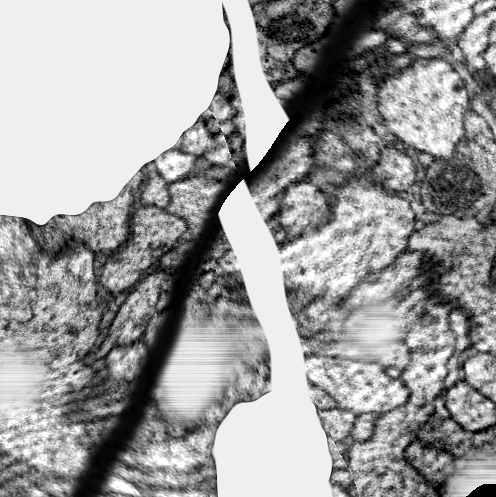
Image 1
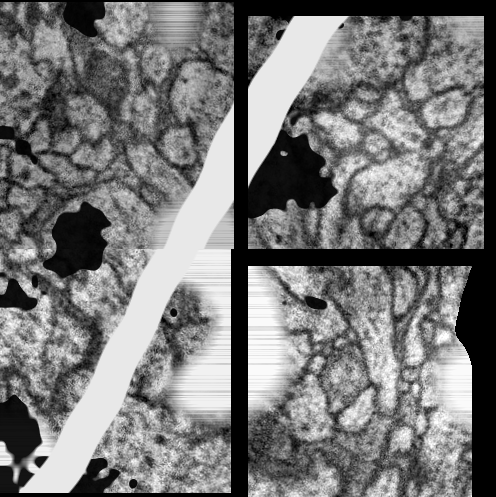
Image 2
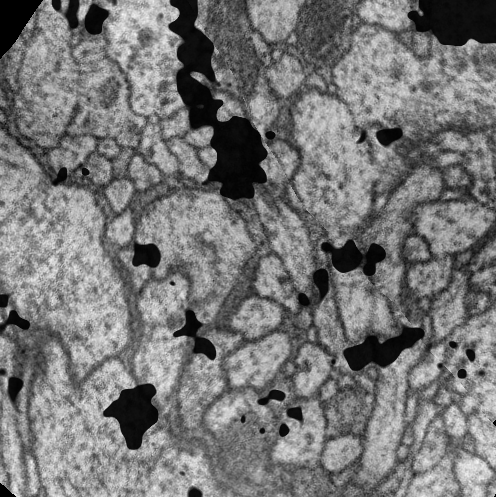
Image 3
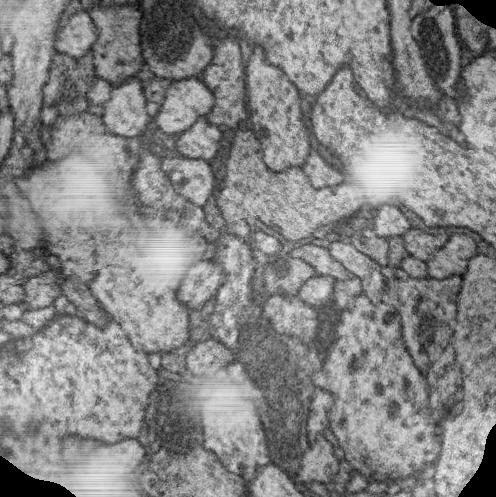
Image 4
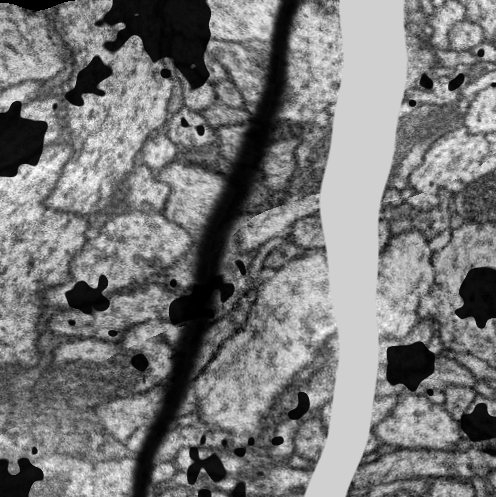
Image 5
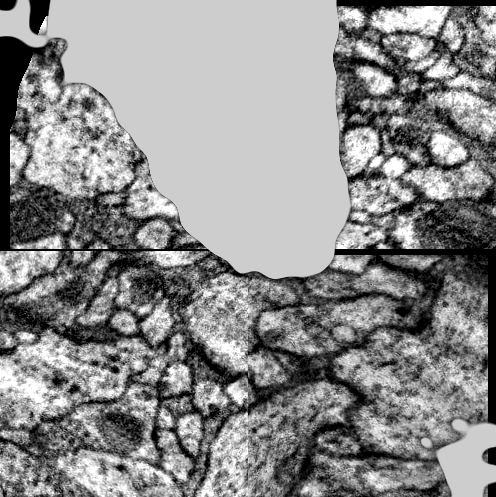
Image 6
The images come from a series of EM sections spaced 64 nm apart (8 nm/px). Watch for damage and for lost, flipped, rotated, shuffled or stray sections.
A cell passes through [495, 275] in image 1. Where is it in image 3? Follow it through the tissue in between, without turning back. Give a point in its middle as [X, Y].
[423, 41]

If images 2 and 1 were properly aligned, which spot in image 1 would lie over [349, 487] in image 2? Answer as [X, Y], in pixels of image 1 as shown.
[46, 469]

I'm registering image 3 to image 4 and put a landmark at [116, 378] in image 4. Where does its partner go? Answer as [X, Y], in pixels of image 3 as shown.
[369, 82]

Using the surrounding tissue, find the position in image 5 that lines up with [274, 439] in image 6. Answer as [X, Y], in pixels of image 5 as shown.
[109, 126]

